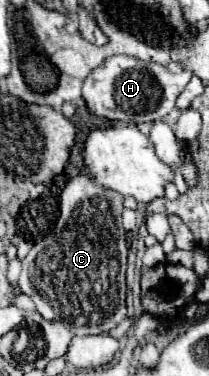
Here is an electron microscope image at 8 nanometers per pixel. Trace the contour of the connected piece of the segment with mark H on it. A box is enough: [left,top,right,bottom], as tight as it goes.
[84,56,192,124]

